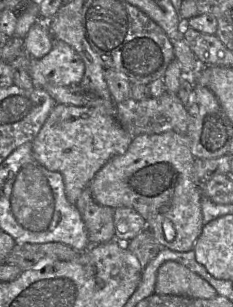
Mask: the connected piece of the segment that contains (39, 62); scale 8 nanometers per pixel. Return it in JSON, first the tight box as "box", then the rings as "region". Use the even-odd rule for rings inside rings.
{"box":[28,41,85,89],"region":[[[63,41],[53,42],[51,51],[40,59],[30,59],[28,73],[32,79],[35,89],[42,89],[46,84],[54,85],[76,85],[80,84],[85,72],[85,64],[77,52]]]}

